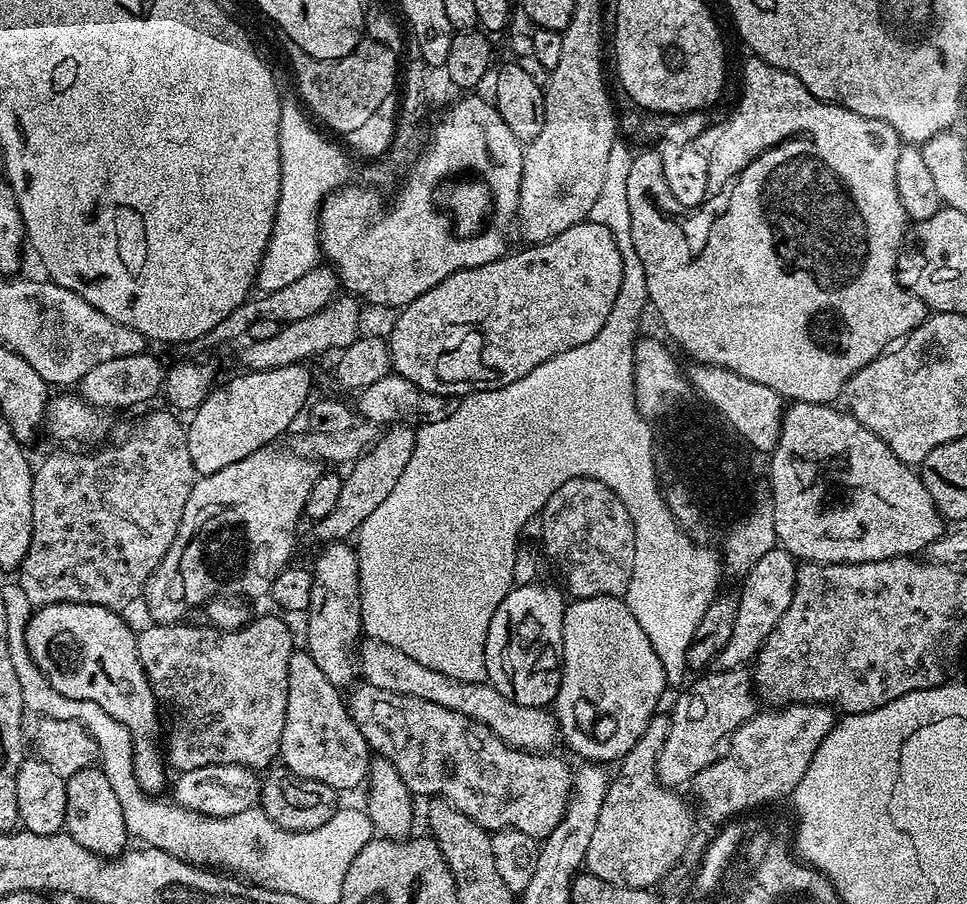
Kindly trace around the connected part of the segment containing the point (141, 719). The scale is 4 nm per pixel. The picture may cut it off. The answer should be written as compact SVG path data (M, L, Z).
M54 604L44 607L37 607L35 611L27 617L24 625L24 646L28 649L28 657L38 666L40 673L47 678L52 686L60 694L66 694L68 698L78 698L86 702L98 702L98 706L102 706L102 710L106 710L106 714L110 714L110 718L118 718L118 722L122 722L122 726L126 726L132 735L132 769L134 770L134 778L138 778L138 786L142 791L149 794L160 794L164 788L164 764L166 768L166 760L160 757L160 748L156 745L156 735L160 732L160 712L158 701L154 690L150 686L150 682L146 678L146 670L142 666L142 662L138 658L138 646L136 645L136 632L131 628L124 616L119 611L112 611L106 606L90 605L90 604Z

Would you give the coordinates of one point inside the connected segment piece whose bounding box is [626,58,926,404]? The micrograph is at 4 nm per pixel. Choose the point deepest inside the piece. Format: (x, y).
(797, 291)

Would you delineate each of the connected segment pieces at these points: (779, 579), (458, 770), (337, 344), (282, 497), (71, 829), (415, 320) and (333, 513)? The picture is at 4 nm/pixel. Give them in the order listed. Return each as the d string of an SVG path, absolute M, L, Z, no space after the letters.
M779 546L770 549L758 562L754 562L751 570L742 577L744 584L738 589L738 614L734 618L734 630L730 630L730 640L719 654L714 664L717 669L744 668L756 659L762 642L778 626L778 618L786 614L790 602L794 598L796 570L798 561L785 548Z
M363 682L357 683L347 693L346 703L348 712L362 738L366 738L369 749L376 756L386 758L386 762L390 762L390 766L394 766L394 770L402 774L402 782L406 782L408 791L417 797L439 798L453 804L489 834L509 828L522 830L522 834L530 834L530 838L543 842L562 822L568 809L568 799L572 796L574 772L556 754L524 752L521 748L511 748L485 724L472 720L466 714L458 714L454 710L448 710L446 706L438 706L438 702L426 702L422 698L378 690L378 686Z
M344 294L304 321L281 323L278 334L274 334L274 338L248 340L245 343L245 348L240 352L243 367L249 372L261 372L291 364L302 364L311 361L311 356L320 356L323 352L339 353L346 346L353 344L356 337L361 335L360 307L362 304L357 297Z
M269 446L260 451L242 458L242 462L234 462L234 466L226 466L223 470L218 470L209 476L200 476L196 484L190 490L190 498L186 498L186 510L182 510L182 522L178 526L178 534L170 546L170 550L165 554L164 560L158 565L155 575L144 588L143 603L148 603L148 612L153 624L175 624L177 623L180 611L184 608L184 600L188 604L199 604L204 606L217 598L247 598L256 600L259 596L267 597L274 586L274 578L282 569L287 568L293 559L292 550L296 546L296 527L304 516L304 507L312 493L312 487L316 479L322 475L322 468L315 460L307 460L304 456L297 456L291 450L285 452L275 452L275 447Z
M93 766L86 770L78 770L78 774L67 777L66 786L66 818L64 828L69 836L78 842L78 846L86 846L96 856L111 858L119 856L129 847L130 837L126 830L126 822L122 818L122 806L118 806L118 797L110 786L110 778L106 778L103 767Z
M585 220L583 224L570 226L570 230L562 230L554 238L541 244L524 246L521 252L509 251L499 256L494 262L486 262L486 266L477 268L463 268L450 278L438 282L426 294L414 298L404 308L399 309L396 325L392 328L392 336L387 337L388 349L392 355L392 366L395 375L414 382L422 390L430 394L442 394L453 398L463 398L473 392L485 392L502 386L510 386L510 382L518 382L518 378L526 378L534 366L542 366L550 358L558 358L558 354L566 354L566 350L574 350L574 346L582 346L606 326L606 318L610 318L610 310L614 310L614 302L618 298L618 286L622 286L622 254L618 250L618 242L614 242L614 234L606 230L606 226L598 226L592 220Z
M392 426L377 435L371 448L347 469L349 472L343 477L342 494L338 494L338 506L334 506L326 518L315 521L317 545L344 542L359 533L362 522L366 522L366 518L386 502L386 494L390 494L398 478L402 478L402 470L406 470L406 462L410 462L410 454L414 454L415 441L416 428L412 426Z

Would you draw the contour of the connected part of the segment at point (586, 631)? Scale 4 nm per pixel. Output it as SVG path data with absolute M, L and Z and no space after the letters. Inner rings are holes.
M585 596L576 598L565 607L564 610L564 667L560 673L560 689L554 701L554 715L556 718L556 727L561 741L568 743L568 748L572 752L577 752L584 762L595 762L597 764L607 765L608 760L619 762L623 760L628 751L642 738L646 726L651 722L653 716L657 715L660 699L664 696L666 681L662 662L658 662L658 654L654 654L654 646L650 646L650 638L646 638L642 626L638 626L638 618L630 614L628 605L624 603L619 596Z

